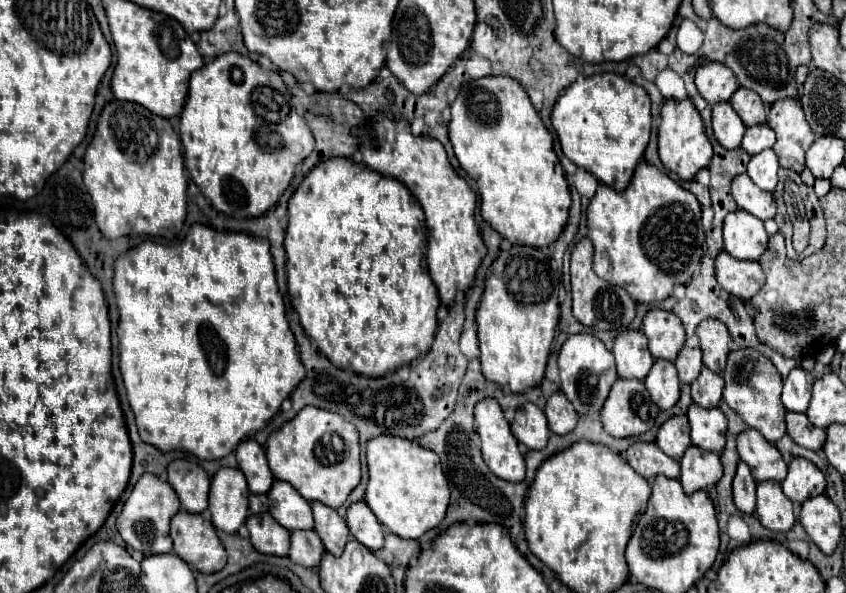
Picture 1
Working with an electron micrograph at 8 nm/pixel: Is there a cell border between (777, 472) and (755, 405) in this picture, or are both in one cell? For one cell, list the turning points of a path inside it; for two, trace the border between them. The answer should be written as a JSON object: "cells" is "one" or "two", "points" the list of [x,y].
{"cells":"two","points":[[748,428],[757,430],[766,440],[768,440],[768,442],[775,444]]}

